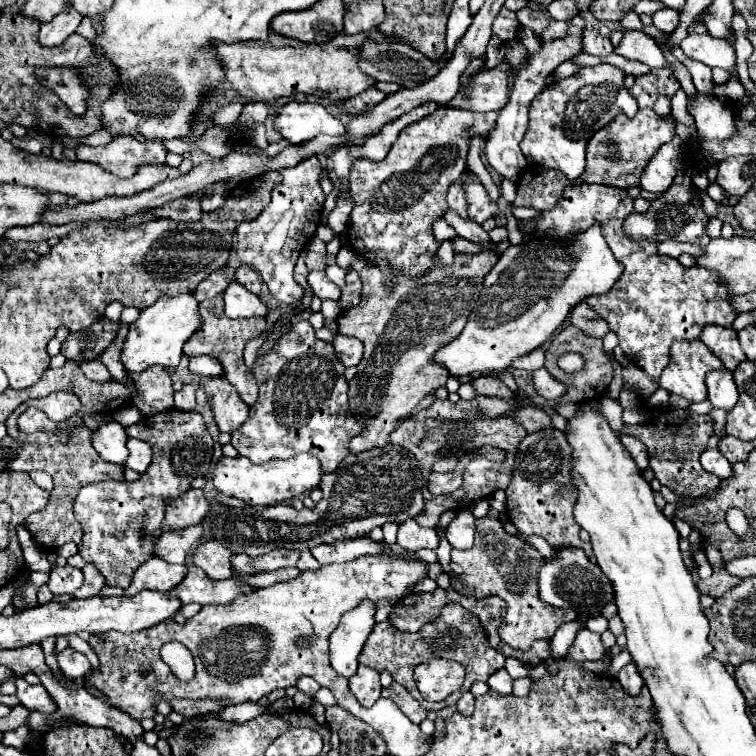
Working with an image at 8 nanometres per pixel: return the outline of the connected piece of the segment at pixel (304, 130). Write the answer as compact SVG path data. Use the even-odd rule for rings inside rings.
M290 101L274 117L274 129L292 145L316 135L344 135L344 123L312 101Z

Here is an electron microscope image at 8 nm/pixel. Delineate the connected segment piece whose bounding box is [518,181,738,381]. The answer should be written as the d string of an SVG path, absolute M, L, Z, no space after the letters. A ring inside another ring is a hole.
M582 181L566 187L554 209L542 211L532 221L518 221L518 227L520 231L530 233L530 237L570 241L572 235L586 231L594 223L602 225L604 239L614 257L624 265L624 271L608 293L588 297L584 303L590 305L604 321L608 321L610 331L616 333L624 355L646 375L658 381L660 373L668 365L668 353L674 341L700 339L702 327L708 323L732 327L738 313L732 307L732 291L716 281L716 273L708 273L708 269L700 267L686 269L678 263L678 259L660 255L658 241L632 241L626 237L622 223L628 213L634 211L634 199L624 189Z

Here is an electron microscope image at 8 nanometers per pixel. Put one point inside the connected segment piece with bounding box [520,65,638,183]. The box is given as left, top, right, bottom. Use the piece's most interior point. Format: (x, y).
(573, 109)

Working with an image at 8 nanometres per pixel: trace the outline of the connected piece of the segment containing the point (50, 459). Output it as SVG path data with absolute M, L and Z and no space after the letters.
M14 412L5 421L5 426L7 434L13 439L24 441L24 449L18 455L18 459L9 462L7 470L16 471L16 473L30 473L34 469L40 469L40 471L46 471L48 475L52 475L52 479L54 479L54 489L50 491L50 501L48 501L48 513L34 513L32 523L24 523L24 527L30 531L32 539L42 549L54 551L54 549L62 547L64 543L68 543L68 541L74 541L78 545L82 540L83 532L73 513L76 493L84 485L100 483L104 479L124 481L124 467L122 465L112 465L112 463L106 463L104 459L100 459L100 455L94 451L94 447L90 443L92 431L86 429L86 427L74 427L72 433L42 431L28 435L17 428L15 424L17 418L18 415Z

